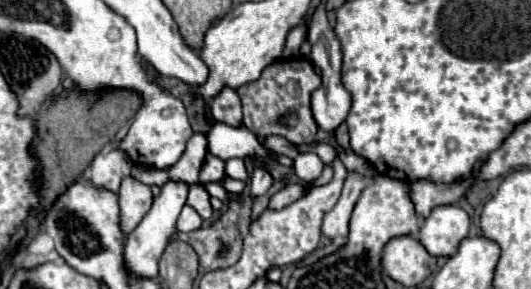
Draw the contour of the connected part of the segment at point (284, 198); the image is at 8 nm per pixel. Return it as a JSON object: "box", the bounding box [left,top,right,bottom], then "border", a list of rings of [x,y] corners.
{"box":[269,184,307,210],"border":[[[287,184],[287,186],[281,188],[277,194],[271,196],[271,200],[269,200],[269,208],[273,208],[273,210],[281,210],[281,208],[289,206],[291,202],[299,200],[303,194],[307,194],[307,186],[303,186],[303,184]]]}

